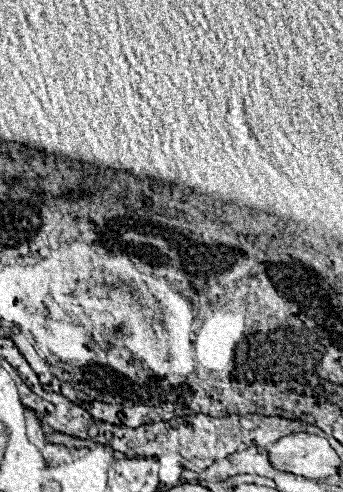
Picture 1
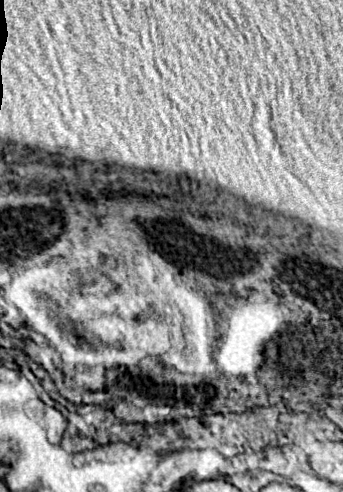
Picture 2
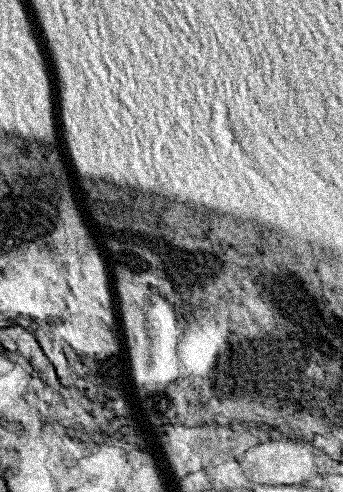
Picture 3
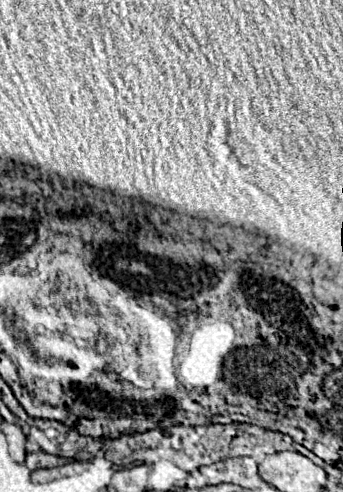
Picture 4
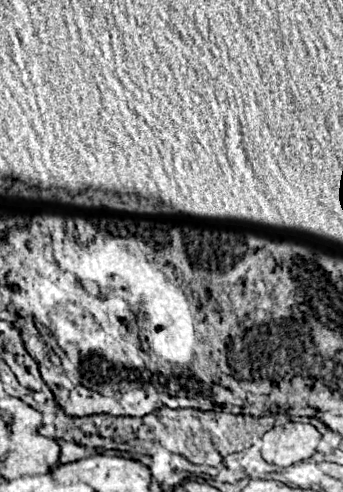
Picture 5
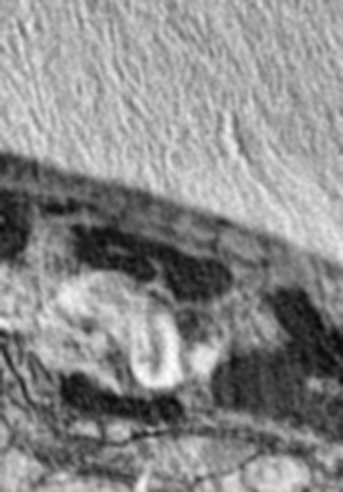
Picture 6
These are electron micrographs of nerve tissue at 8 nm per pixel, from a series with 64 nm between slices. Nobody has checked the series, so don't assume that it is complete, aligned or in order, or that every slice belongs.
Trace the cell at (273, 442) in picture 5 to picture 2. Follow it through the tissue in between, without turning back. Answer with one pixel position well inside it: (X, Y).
(340, 463)

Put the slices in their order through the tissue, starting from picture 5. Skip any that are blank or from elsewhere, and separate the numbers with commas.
5, 6, 3, 1, 4, 2

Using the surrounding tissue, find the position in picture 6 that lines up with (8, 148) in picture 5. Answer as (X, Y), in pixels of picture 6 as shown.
(6, 132)

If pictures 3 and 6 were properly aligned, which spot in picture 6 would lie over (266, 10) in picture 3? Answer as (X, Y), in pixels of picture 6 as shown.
(275, 21)

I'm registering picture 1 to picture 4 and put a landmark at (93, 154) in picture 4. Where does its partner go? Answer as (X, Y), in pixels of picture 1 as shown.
(104, 131)

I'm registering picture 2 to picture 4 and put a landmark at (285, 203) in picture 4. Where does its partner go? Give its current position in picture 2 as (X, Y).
(317, 192)

